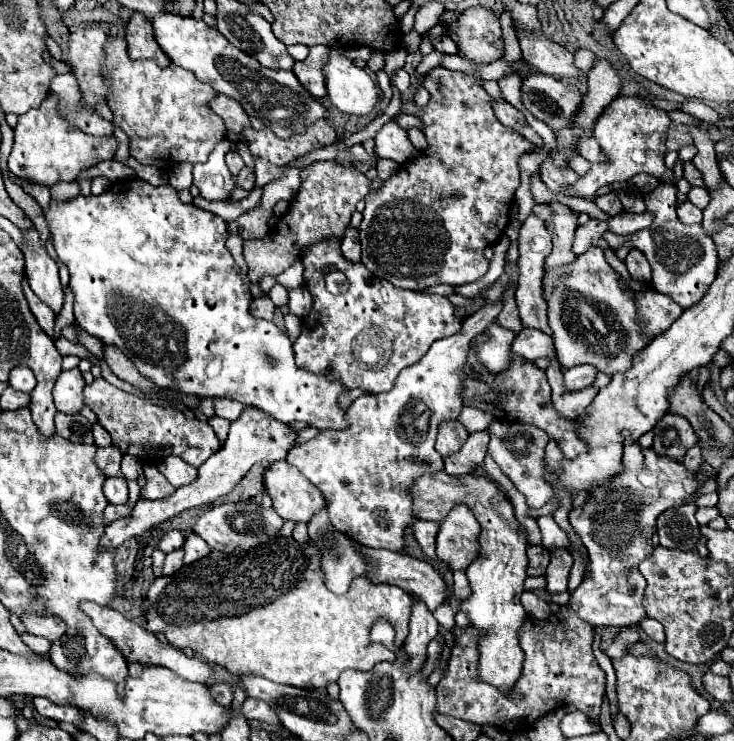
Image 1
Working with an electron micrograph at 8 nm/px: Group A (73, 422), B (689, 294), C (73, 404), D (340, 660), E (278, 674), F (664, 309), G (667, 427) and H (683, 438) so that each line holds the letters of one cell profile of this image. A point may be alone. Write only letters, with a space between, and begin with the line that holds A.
A
B
C
D E
F
G H

